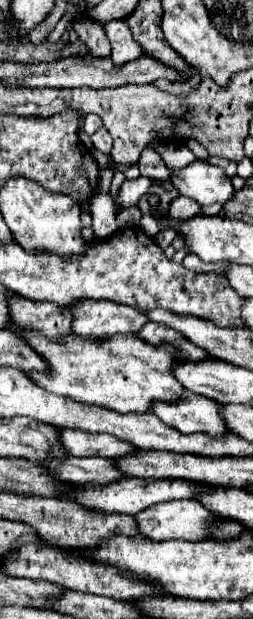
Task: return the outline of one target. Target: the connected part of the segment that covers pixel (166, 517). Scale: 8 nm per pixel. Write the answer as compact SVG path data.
M195 499L165 501L161 505L151 505L149 509L135 515L139 533L153 541L201 541L211 533L213 519L213 513L209 513Z

